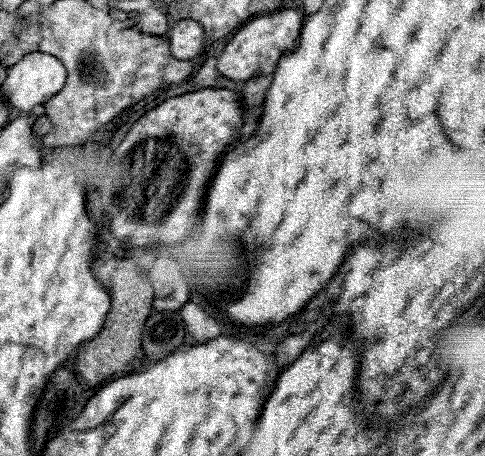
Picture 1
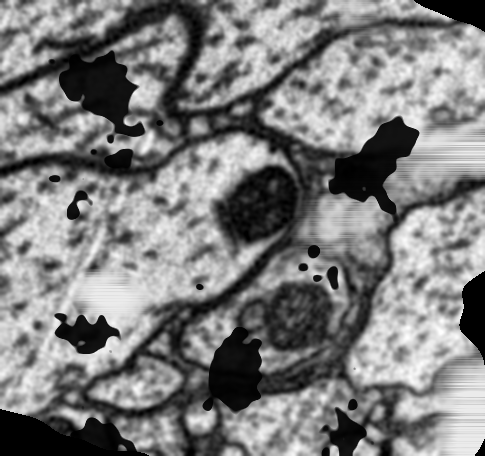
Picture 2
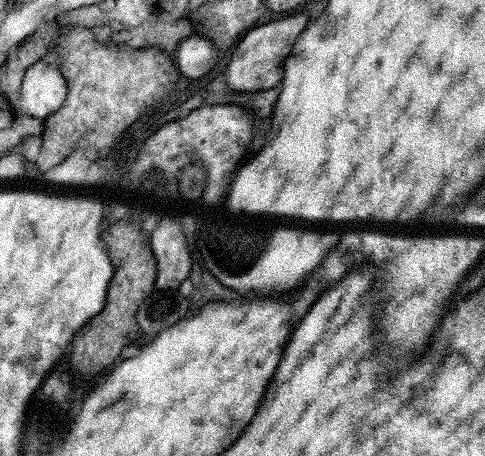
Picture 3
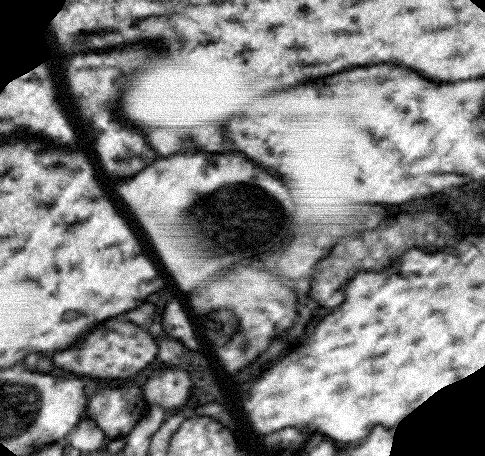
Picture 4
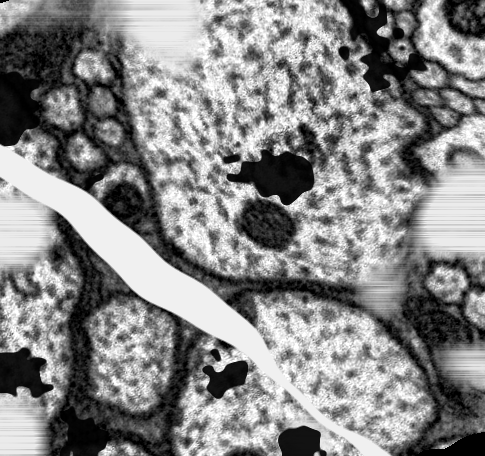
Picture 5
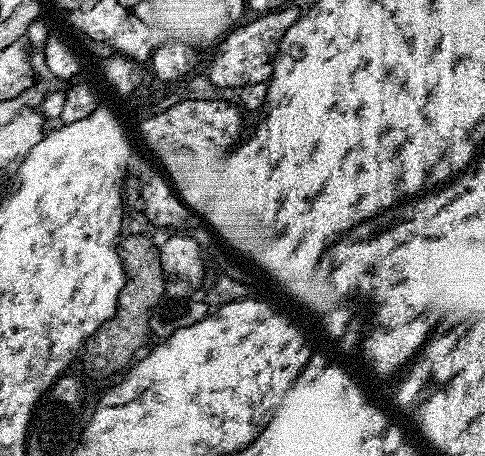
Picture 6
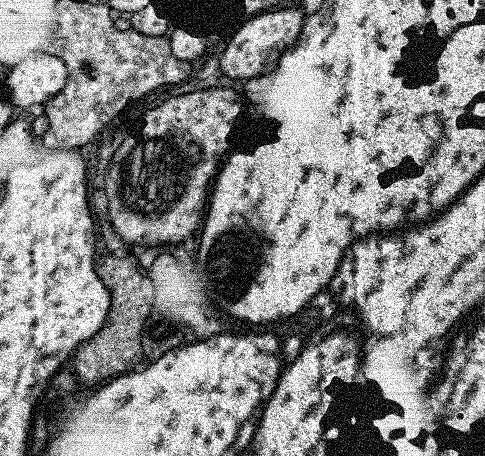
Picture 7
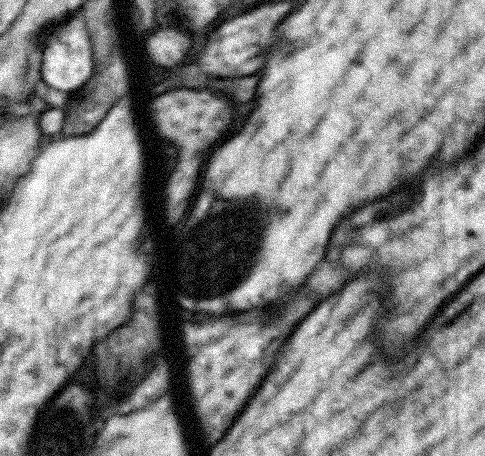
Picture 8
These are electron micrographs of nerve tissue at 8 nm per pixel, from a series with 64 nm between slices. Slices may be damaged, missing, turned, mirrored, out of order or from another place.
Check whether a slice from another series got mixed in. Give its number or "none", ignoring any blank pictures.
5

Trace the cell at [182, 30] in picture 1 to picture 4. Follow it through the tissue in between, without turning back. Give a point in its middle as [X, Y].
[169, 387]

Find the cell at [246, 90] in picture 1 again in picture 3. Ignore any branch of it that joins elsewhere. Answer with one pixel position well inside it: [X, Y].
[265, 101]

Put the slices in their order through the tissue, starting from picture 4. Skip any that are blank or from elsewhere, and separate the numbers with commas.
4, 8, 6, 3, 2, 7, 1

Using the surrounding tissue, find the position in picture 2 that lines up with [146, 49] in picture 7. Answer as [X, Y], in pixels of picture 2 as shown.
[245, 431]

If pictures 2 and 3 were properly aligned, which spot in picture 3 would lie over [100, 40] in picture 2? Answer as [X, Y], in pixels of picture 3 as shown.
[456, 312]

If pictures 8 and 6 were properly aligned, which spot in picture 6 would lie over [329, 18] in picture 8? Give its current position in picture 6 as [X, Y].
[336, 22]

